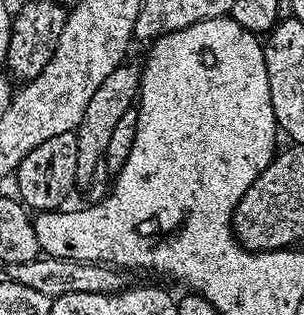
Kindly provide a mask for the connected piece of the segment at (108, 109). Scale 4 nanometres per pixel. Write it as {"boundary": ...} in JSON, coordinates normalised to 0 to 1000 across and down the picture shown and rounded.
{"boundary":[[[414,190],[398,200],[365,241],[342,254],[339,267],[313,289],[313,305],[289,321],[286,343],[276,346],[273,375],[260,384],[250,406],[253,467],[260,470],[260,508],[253,511],[253,543],[247,571],[250,600],[280,603],[289,590],[309,587],[306,540],[342,517],[352,457],[362,454],[362,435],[385,403],[388,384],[421,349],[441,346],[464,292],[464,225],[467,213],[451,210],[434,190]]]}

